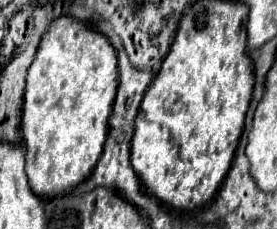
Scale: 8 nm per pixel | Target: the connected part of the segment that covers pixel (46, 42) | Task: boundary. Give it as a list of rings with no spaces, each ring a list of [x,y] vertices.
[[[60,16],[58,20],[54,20],[48,30],[42,36],[42,42],[38,46],[36,58],[28,68],[28,78],[26,78],[26,94],[24,94],[24,108],[22,108],[22,138],[26,142],[26,174],[28,174],[28,182],[30,188],[34,190],[34,194],[38,196],[56,196],[62,194],[68,188],[74,188],[76,184],[80,184],[96,166],[100,154],[102,154],[102,146],[108,134],[108,118],[112,114],[112,104],[114,104],[114,94],[116,94],[116,78],[118,78],[118,60],[116,60],[116,50],[110,46],[110,40],[98,32],[92,30],[90,26],[86,26],[82,20],[76,20],[74,16]]]

